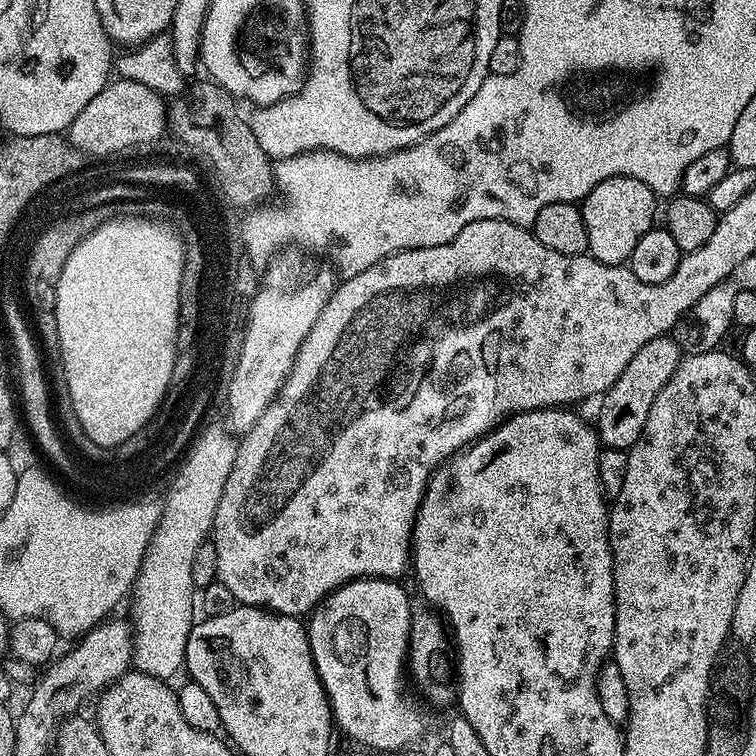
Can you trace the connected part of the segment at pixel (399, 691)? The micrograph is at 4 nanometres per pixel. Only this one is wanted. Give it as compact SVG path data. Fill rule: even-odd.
M372 576L351 580L324 597L306 620L312 661L328 695L335 727L339 731L341 728L354 743L373 748L376 752L400 752L418 743L428 732L425 705L415 704L404 693L414 607L408 601L408 592L402 584L399 579Z

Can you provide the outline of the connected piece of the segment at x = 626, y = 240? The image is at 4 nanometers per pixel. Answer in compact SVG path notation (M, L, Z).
M615 176L614 178L606 178L602 182L598 182L598 186L594 186L594 190L590 190L590 194L584 197L580 213L586 222L586 238L588 239L588 252L598 261L603 264L624 264L630 258L630 254L634 254L634 246L638 246L642 234L646 234L652 229L658 220L658 208L656 212L656 204L658 198L650 190L650 186L646 186L646 182L638 182L638 178L626 178L625 176Z

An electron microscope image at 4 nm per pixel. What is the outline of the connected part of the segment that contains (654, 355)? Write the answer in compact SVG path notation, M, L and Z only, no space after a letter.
M671 335L650 338L650 342L646 342L646 346L642 346L642 350L638 350L638 354L634 354L634 358L630 358L626 370L622 370L622 374L618 374L618 382L614 382L614 386L610 386L610 390L605 392L599 401L599 404L601 403L600 413L597 414L596 420L594 419L594 427L603 447L627 450L636 445L646 426L646 418L650 418L650 406L654 406L654 398L658 398L658 390L662 390L662 386L666 386L666 382L670 382L674 370L678 370L681 359L682 351Z

